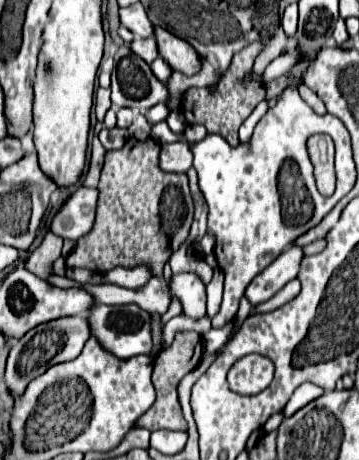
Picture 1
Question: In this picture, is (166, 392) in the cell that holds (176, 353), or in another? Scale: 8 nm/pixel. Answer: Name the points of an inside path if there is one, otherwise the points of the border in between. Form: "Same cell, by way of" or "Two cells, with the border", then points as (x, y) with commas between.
Same cell, by way of (167, 373)

